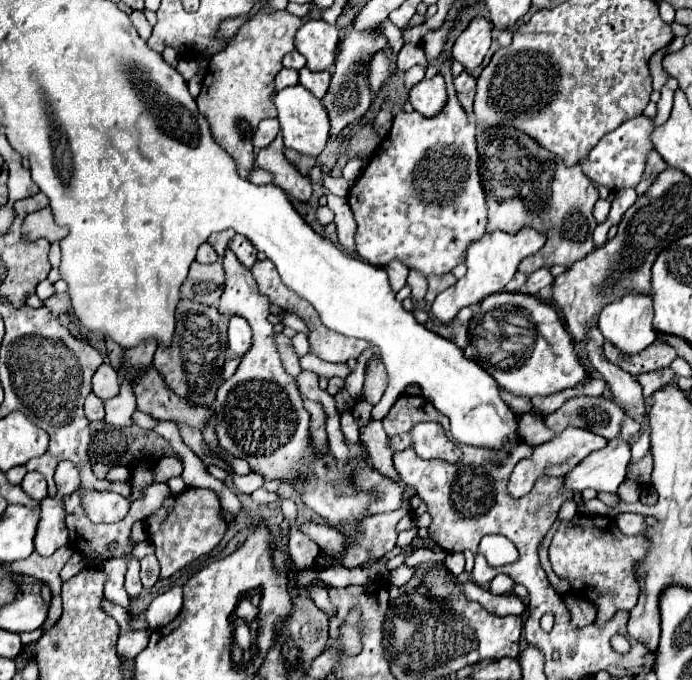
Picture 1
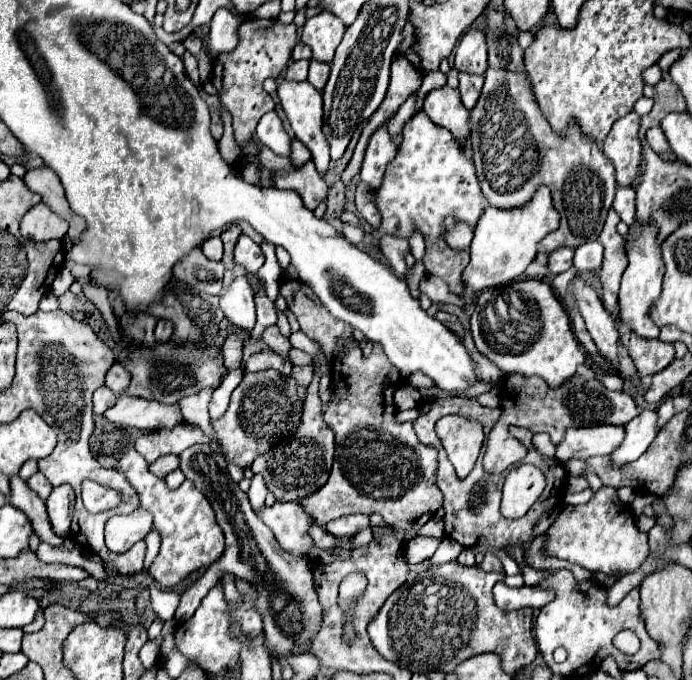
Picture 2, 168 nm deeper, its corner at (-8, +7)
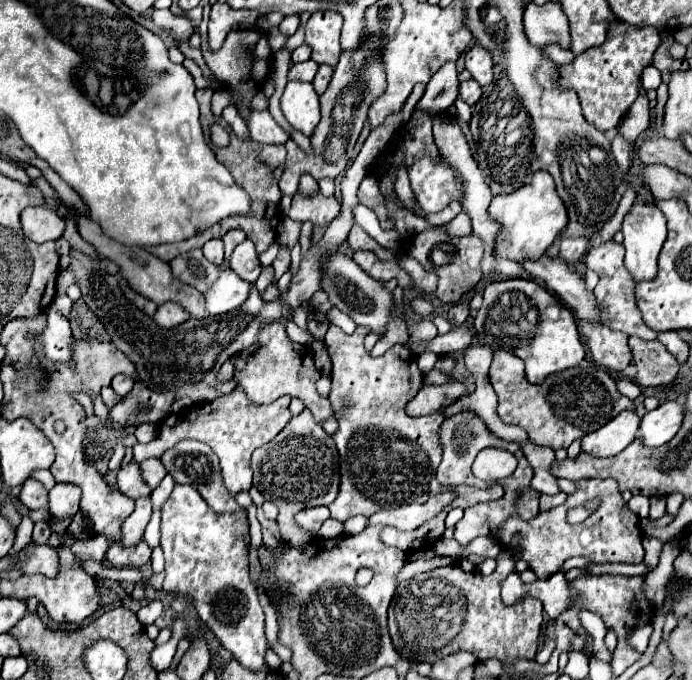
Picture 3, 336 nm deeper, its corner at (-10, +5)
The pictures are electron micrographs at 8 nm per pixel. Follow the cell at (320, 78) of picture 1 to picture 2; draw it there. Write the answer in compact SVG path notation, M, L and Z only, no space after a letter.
M310 61L310 73L308 73L308 81L318 89L322 91L326 81L328 81L328 75L330 75L330 65L328 63L320 63L320 61Z

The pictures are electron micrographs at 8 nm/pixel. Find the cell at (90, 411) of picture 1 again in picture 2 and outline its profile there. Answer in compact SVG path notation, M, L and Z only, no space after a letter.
M100 387L94 391L94 415L102 415L114 403L116 403L116 395L108 387Z

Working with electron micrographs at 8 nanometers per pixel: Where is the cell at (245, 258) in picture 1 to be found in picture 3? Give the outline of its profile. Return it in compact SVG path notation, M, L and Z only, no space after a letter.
M250 239L242 241L232 257L230 257L230 267L236 275L240 275L244 281L248 283L254 283L260 275L260 261L258 261L258 253L256 253L256 247Z

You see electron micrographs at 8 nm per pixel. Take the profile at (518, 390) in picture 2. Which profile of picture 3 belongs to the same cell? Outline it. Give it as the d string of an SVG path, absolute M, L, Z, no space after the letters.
M497 350L494 351L494 361L490 365L490 381L492 381L492 387L498 395L498 415L500 415L500 419L506 425L520 425L522 429L526 429L526 433L530 435L530 439L534 443L548 445L552 449L568 449L568 445L574 439L580 439L586 433L600 429L604 423L612 421L622 411L634 411L636 409L634 401L630 401L628 397L618 393L616 383L606 369L586 371L582 367L572 367L570 371L550 375L542 385L532 385L524 377L524 361L518 359L516 355L508 353L508 351Z

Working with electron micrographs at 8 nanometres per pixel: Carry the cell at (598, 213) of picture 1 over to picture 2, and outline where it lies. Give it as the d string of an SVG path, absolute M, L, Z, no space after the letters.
M613 208L608 211L607 219L598 237L604 245L604 261L598 271L600 287L602 287L602 303L610 311L610 315L618 321L618 289L620 277L626 269L626 251L624 251L624 237L616 231L620 217Z

